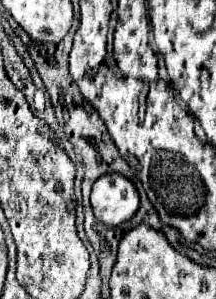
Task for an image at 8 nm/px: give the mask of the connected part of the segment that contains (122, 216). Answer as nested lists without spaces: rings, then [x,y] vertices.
[[[121,174],[101,176],[91,190],[95,218],[107,228],[117,228],[131,220],[139,208],[139,194],[131,180]]]

